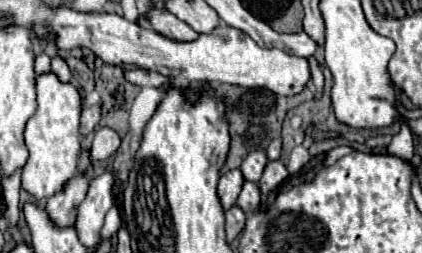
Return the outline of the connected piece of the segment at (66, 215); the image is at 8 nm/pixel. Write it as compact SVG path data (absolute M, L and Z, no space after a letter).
M75 174L71 182L67 182L67 190L61 190L59 194L53 194L47 198L47 212L49 218L59 224L59 226L73 226L75 224L75 214L77 206L83 202L87 194L87 186L91 182L91 174Z

